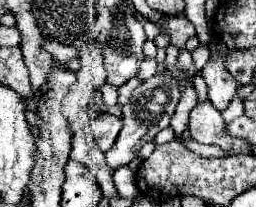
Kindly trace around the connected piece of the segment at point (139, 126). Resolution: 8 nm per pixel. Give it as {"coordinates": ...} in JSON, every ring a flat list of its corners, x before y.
{"coordinates":[[165,65,165,69,149,79,145,79,141,85,133,89,133,95,127,105,121,109,121,119,123,119,123,129,115,141,115,145,105,153,107,165,111,169,117,169,121,165,127,165,131,159,135,159,137,151,145,141,151,141,161,129,169,127,171,115,181,99,181,85,179,81,171,75,171,69]]}

